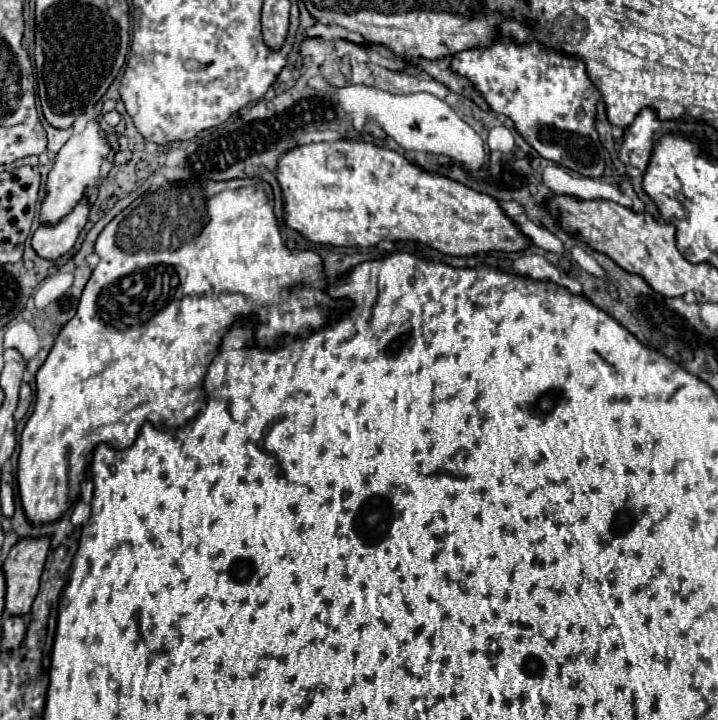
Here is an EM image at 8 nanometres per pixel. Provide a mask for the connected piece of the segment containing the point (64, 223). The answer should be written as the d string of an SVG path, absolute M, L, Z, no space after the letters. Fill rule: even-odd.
M80 201L76 209L70 215L66 215L58 225L38 227L36 233L32 235L32 249L42 259L56 261L74 247L78 233L86 225L86 219L88 219L88 203Z

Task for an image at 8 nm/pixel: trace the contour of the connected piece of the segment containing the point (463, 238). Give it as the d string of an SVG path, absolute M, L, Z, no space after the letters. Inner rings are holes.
M342 139L294 147L278 159L276 181L284 199L284 225L312 243L332 247L372 247L382 239L402 239L418 241L430 245L432 249L438 249L440 253L458 257L468 257L480 251L524 251L528 247L528 241L518 231L516 223L490 195L478 193L438 173L426 173L412 161L406 161L404 155L366 141ZM332 153L344 155L342 167L332 167L328 163L328 157Z

